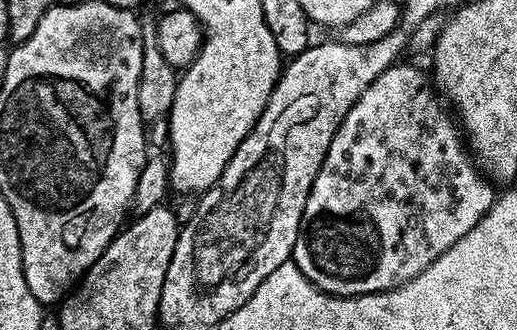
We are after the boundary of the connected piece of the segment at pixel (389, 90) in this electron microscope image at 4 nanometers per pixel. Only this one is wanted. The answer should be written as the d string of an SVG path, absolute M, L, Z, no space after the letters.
M394 65L388 67L383 73L379 73L379 77L375 77L375 81L371 81L371 85L367 85L367 89L363 89L363 93L357 98L355 105L351 105L351 109L343 117L339 129L333 134L333 140L327 149L323 165L309 190L307 205L303 209L301 228L293 246L291 259L296 263L297 268L326 295L370 295L403 286L419 273L423 273L423 269L427 269L427 265L431 265L439 256L447 253L447 249L451 249L451 245L455 245L455 241L459 241L459 237L467 237L467 233L471 233L471 229L475 229L475 225L479 225L479 221L487 213L487 209L491 209L495 198L494 184L490 183L475 166L470 152L463 142L463 132L456 118L450 114L446 104L439 98L438 92L431 86L426 72L424 75L417 67L401 66Z

